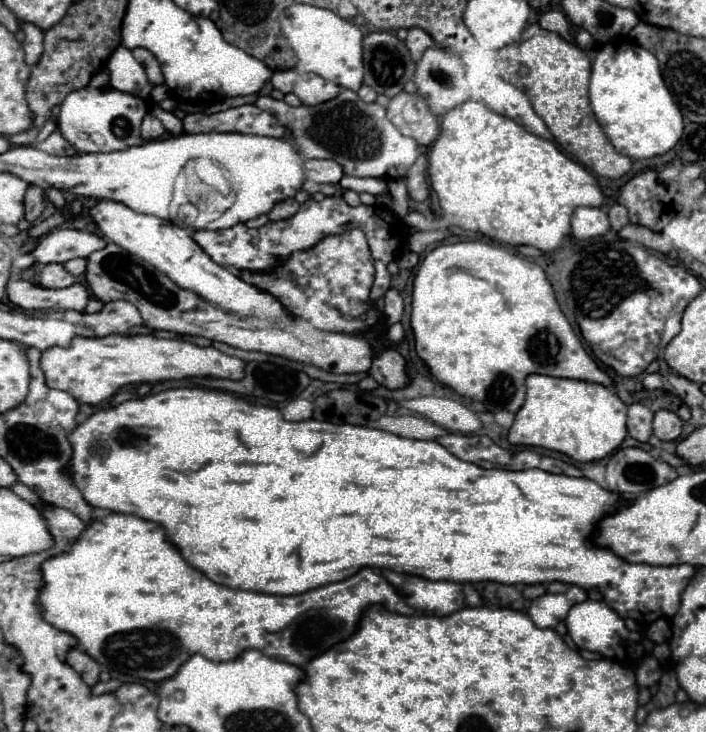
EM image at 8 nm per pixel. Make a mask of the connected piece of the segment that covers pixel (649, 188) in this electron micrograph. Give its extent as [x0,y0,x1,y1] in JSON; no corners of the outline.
[618,171,666,229]

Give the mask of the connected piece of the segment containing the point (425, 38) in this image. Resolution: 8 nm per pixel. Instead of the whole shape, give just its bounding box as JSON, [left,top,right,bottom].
[406,27,434,61]

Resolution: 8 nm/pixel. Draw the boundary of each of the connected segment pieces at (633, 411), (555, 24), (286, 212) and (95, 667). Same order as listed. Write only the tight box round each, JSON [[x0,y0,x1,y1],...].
[[627,403,654,443],[538,9,576,45],[268,199,300,221],[68,649,100,687]]

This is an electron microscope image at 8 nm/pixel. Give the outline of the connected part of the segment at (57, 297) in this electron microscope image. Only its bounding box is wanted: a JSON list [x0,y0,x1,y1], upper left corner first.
[6,279,88,311]

